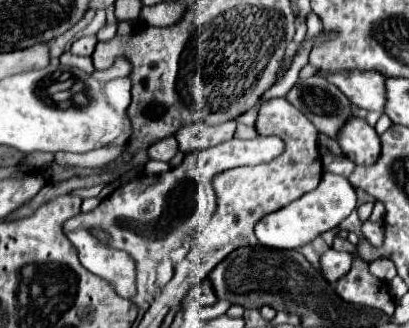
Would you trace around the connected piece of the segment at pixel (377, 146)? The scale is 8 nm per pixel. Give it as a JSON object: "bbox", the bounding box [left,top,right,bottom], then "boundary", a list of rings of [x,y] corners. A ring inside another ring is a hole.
{"bbox":[339,118,381,166],"boundary":[[[355,118],[345,124],[341,136],[339,136],[341,150],[349,160],[353,160],[357,166],[371,166],[381,156],[381,140],[377,132],[367,126],[365,120]]]}

